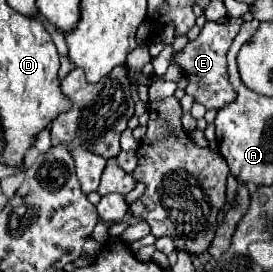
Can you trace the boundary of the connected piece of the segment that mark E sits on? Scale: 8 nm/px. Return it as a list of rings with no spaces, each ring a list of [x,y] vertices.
[[[228,19],[226,23],[214,25],[214,23],[206,23],[200,31],[200,35],[190,41],[180,53],[176,53],[176,63],[182,69],[182,75],[188,81],[186,93],[190,93],[194,97],[194,101],[202,103],[206,109],[222,109],[228,103],[234,101],[236,91],[232,89],[230,81],[228,81],[228,67],[226,67],[226,53],[234,41],[234,37],[240,31],[240,25],[244,21],[242,19]]]

